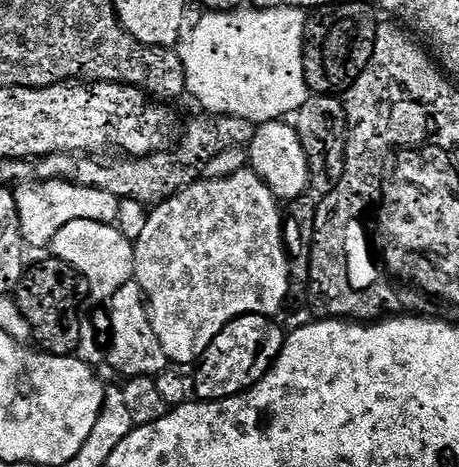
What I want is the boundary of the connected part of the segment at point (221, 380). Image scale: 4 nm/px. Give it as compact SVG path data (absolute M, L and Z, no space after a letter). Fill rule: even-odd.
M249 314L232 320L208 344L202 353L196 369L193 371L192 390L204 402L219 402L222 398L230 398L233 394L242 394L252 389L272 368L282 346L286 342L284 330L274 323L273 317L264 314Z

